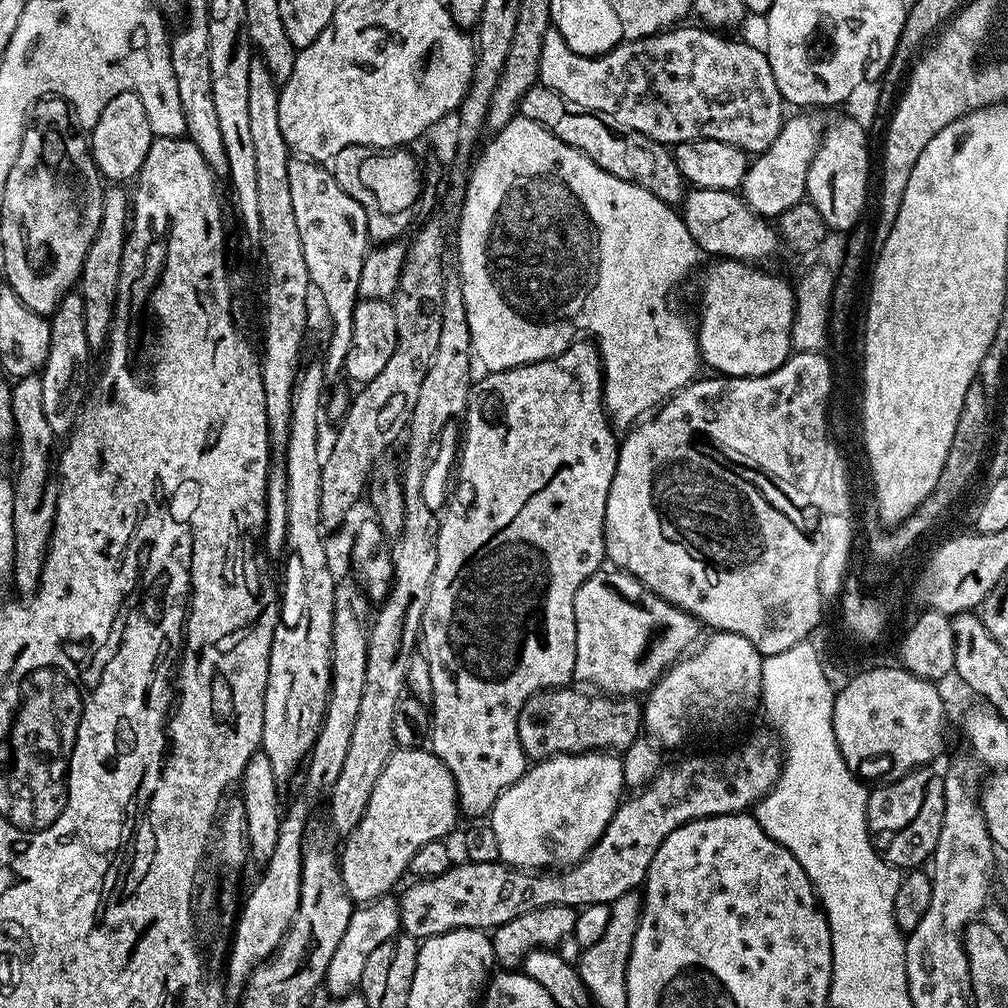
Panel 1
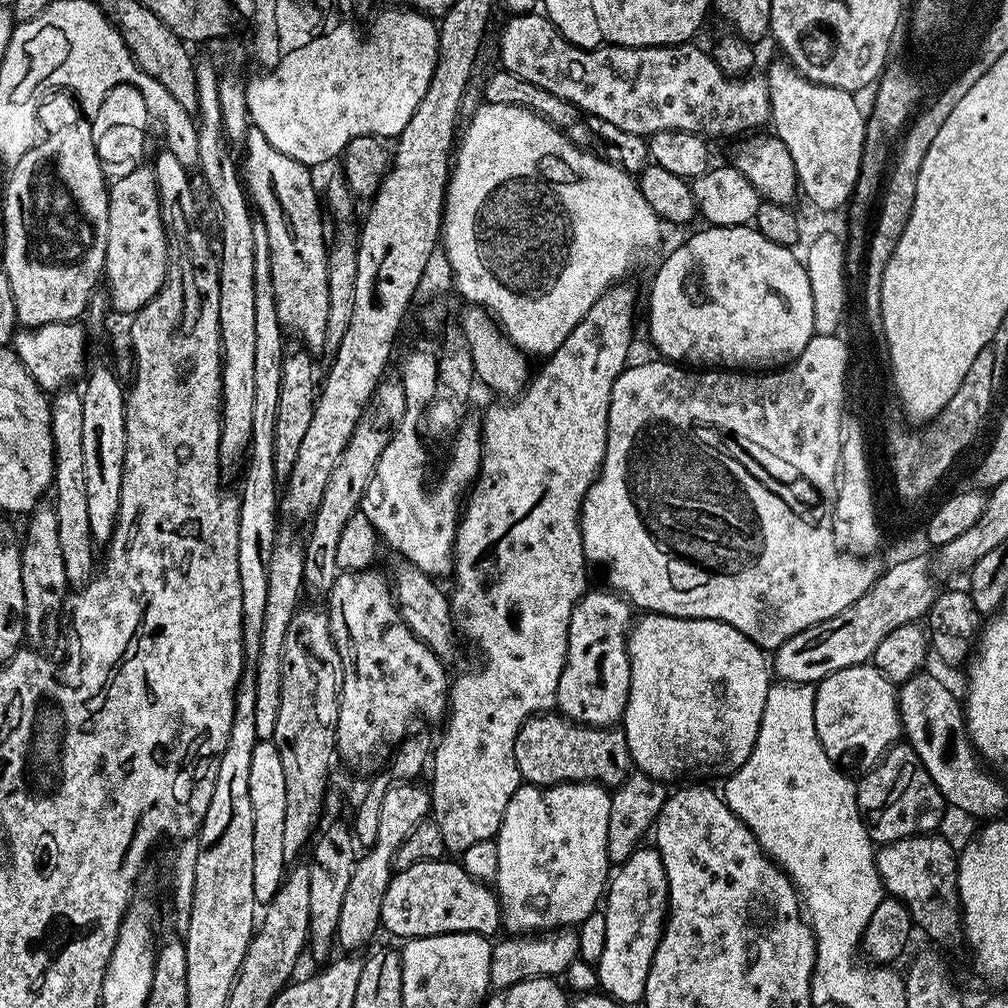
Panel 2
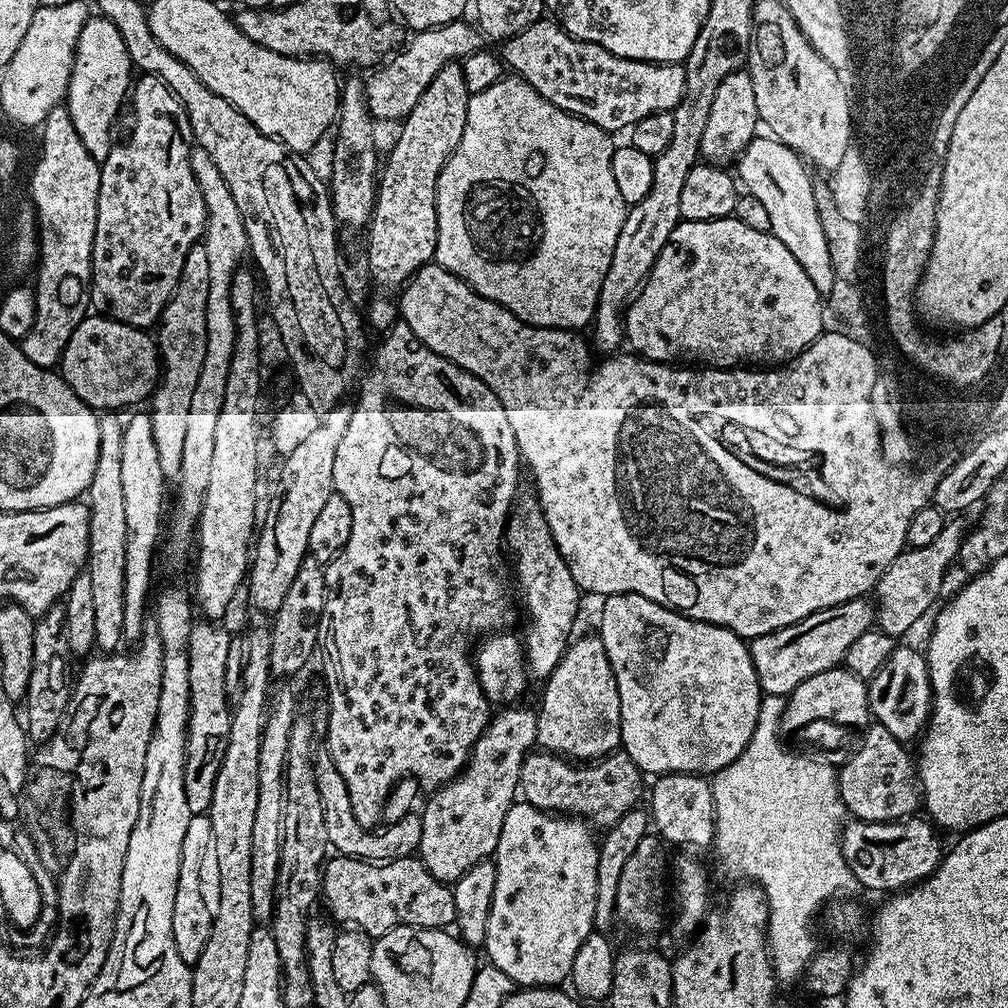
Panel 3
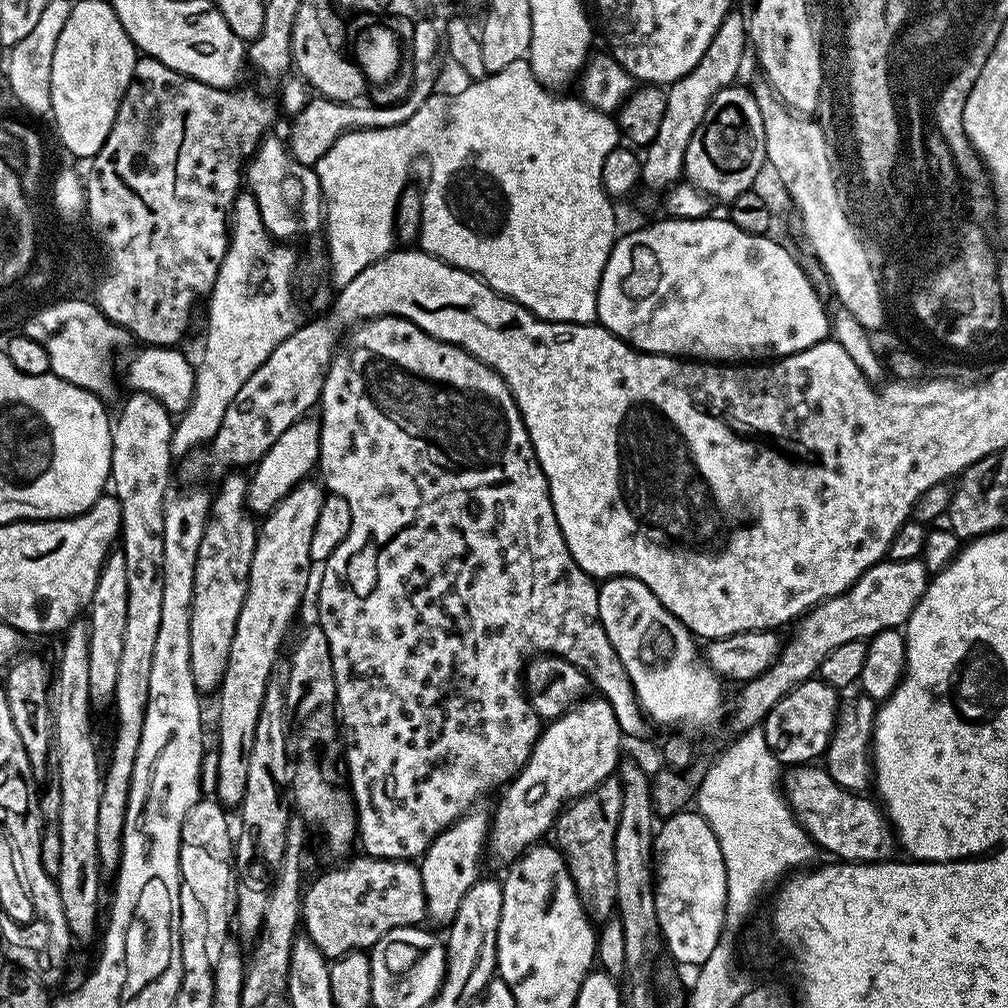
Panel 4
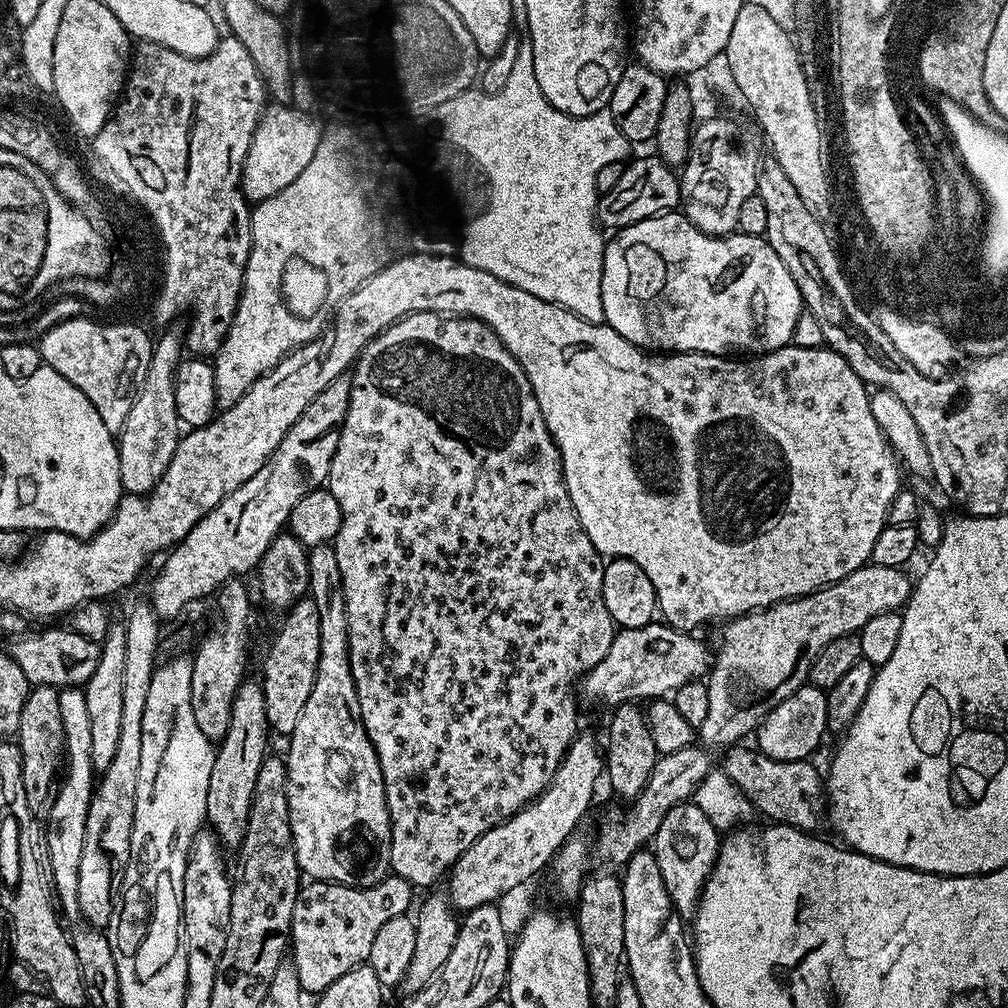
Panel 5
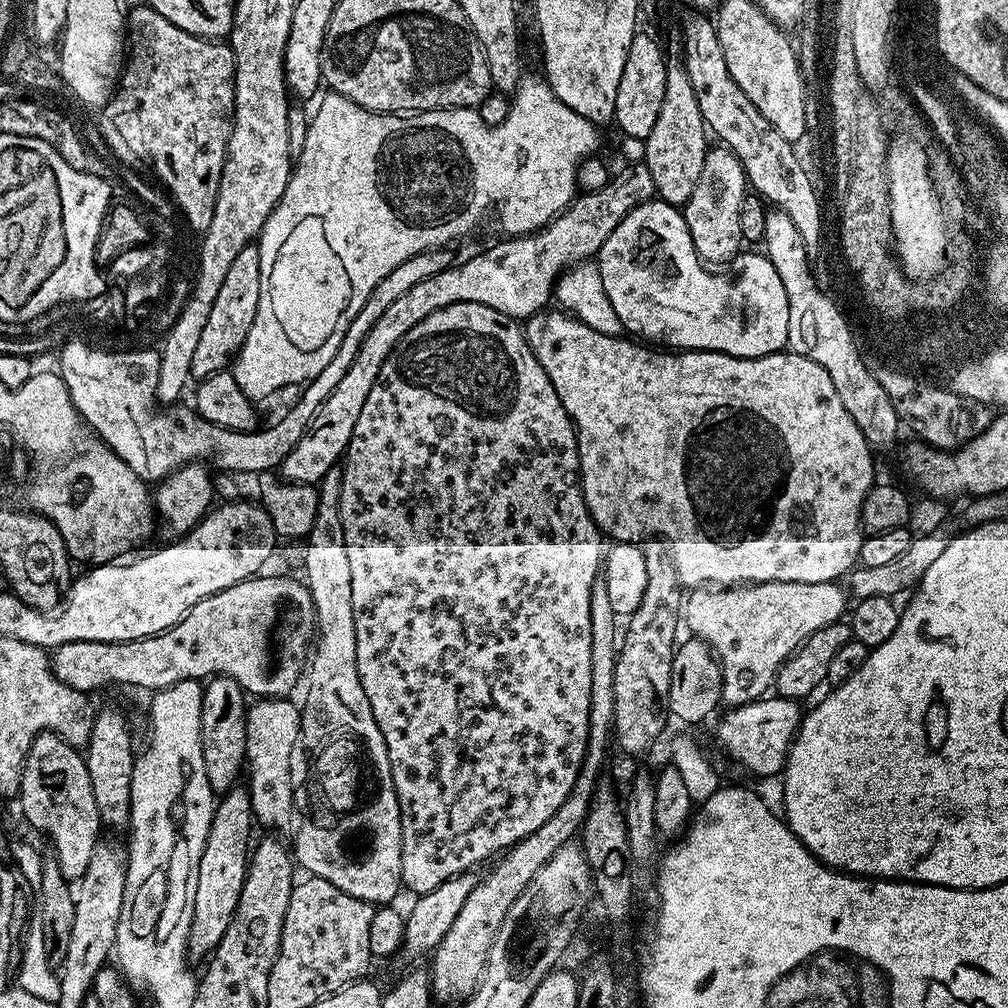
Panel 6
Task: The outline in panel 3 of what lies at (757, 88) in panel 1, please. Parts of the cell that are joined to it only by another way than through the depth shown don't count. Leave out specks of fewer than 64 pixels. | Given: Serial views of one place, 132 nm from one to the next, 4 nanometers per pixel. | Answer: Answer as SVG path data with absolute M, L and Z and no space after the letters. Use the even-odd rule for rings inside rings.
M461 18L449 24L415 33L383 67L373 71L372 77L370 75L367 77L365 102L377 121L403 121L404 117L410 114L410 110L418 106L418 98L422 98L426 86L434 82L434 76L438 74L438 70L442 70L442 66L461 61L471 52L481 51L481 33L475 23L467 24L466 21L467 19ZM548 19L535 20L526 30L514 34L502 44L503 63L521 80L525 80L538 94L542 94L546 102L558 106L572 116L580 116L583 120L589 120L591 124L609 134L620 132L623 128L624 131L631 129L633 124L642 122L646 114L671 112L678 106L686 86L683 63L655 64L649 60L622 58L618 54L610 54L610 50L594 42L579 40L578 37L571 36L555 19L552 19L553 21Z

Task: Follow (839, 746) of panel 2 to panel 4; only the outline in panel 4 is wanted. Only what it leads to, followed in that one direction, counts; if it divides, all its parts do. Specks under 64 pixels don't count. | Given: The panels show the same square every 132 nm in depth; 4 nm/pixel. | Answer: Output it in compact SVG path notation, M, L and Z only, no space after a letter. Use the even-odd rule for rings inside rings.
M819 678L799 684L780 699L778 706L774 706L774 710L770 710L770 714L764 719L762 727L768 748L781 765L807 764L823 757L832 737L837 707L837 689L831 688Z

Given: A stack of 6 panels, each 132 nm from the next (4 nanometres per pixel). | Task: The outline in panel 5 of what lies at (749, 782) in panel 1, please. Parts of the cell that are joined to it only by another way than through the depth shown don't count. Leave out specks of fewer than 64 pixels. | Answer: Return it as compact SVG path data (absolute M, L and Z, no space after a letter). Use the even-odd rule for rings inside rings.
M391 874L385 876L380 884L369 888L351 888L345 884L331 882L308 883L301 887L298 898L294 902L290 963L298 976L301 993L319 994L325 992L334 982L338 982L338 978L342 978L342 974L354 970L367 961L370 946L374 946L374 938L378 934L378 930L382 930L382 926L386 926L386 922L390 922L390 918L405 915L413 907L414 889L410 882Z

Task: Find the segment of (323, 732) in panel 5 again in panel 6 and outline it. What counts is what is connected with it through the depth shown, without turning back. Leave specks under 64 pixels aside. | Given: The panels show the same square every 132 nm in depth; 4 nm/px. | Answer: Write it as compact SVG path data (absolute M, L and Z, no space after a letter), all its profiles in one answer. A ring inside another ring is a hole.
M339 467L331 468L318 485L318 514L314 514L314 526L310 526L306 539L303 541L304 562L302 579L312 591L312 601L316 611L316 626L314 629L314 647L310 652L310 663L306 668L306 684L308 680L308 697L302 700L303 708L316 708L320 716L336 716L336 720L352 724L356 732L364 732L368 736L372 755L379 764L380 776L383 777L383 791L380 792L379 804L369 808L364 816L352 816L352 820L344 820L344 824L328 824L319 828L316 824L308 824L296 832L296 848L294 844L294 860L297 865L305 868L305 873L328 880L338 890L350 894L354 898L364 900L373 906L388 906L393 903L399 892L402 892L400 875L402 874L402 822L400 807L394 790L394 782L390 774L390 758L386 750L386 742L382 738L382 730L378 730L378 722L374 722L374 714L370 710L370 702L366 698L366 690L362 690L362 682L358 678L356 665L356 635L354 634L354 606L350 590L350 562L346 555L346 534L342 530L342 471Z

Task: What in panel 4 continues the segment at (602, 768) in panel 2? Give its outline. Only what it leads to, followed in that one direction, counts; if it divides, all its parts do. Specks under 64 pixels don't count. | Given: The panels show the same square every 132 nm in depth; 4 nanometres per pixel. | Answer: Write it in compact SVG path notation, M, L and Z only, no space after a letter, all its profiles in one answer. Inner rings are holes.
M609 778L594 790L573 800L556 820L555 847L564 855L584 913L593 922L613 919L616 912L618 877L614 871L614 834L618 830L621 814L622 786L619 779Z

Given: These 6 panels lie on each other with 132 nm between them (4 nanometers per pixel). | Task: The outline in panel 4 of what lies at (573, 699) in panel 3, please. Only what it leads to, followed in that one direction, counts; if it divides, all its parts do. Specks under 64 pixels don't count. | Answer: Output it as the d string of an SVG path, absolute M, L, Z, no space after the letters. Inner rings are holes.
M585 698L575 704L568 712L564 712L557 720L551 721L536 739L534 750L526 762L526 766L503 789L504 797L500 800L496 812L490 818L487 851L503 866L511 866L528 851L545 839L544 836L556 827L556 820L565 807L573 800L594 790L602 781L609 779L617 771L622 760L620 720L616 712L604 700Z

